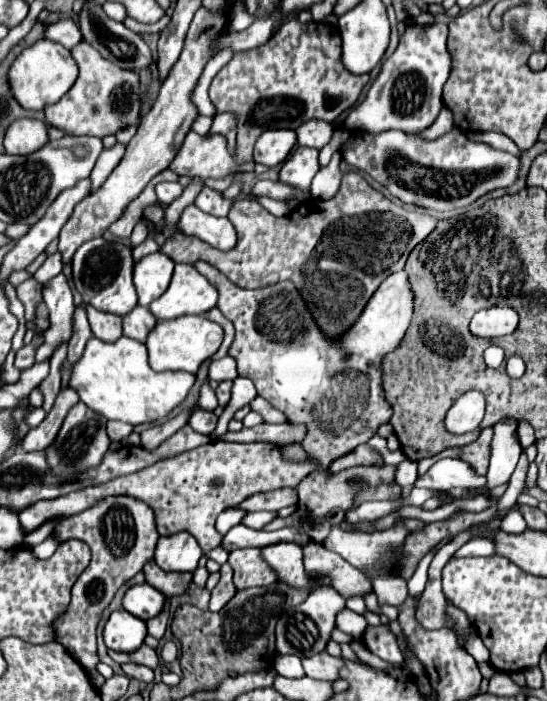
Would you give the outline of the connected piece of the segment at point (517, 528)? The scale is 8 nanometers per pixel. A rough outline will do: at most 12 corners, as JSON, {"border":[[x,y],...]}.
{"border":[[521,504],[505,514],[501,528],[505,532],[523,532],[527,528]]}

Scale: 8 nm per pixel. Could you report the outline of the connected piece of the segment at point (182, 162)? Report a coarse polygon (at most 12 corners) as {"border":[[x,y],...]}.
{"border":[[187,134],[171,170],[181,176],[223,178],[253,172],[237,165],[223,134]]}

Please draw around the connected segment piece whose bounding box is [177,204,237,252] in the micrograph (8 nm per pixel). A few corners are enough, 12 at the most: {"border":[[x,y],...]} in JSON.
{"border":[[195,204],[177,226],[217,250],[229,252],[237,232],[229,218],[205,214]]}

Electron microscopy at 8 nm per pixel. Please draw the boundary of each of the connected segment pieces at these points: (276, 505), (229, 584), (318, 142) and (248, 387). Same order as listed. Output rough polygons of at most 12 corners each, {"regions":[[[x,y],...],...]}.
{"regions":[[[277,488],[243,500],[245,512],[295,506],[297,488]],[[221,566],[221,580],[213,588],[208,610],[218,612],[235,596],[233,570]],[[319,120],[297,128],[297,142],[321,150],[333,126]],[[235,378],[231,402],[219,416],[213,440],[228,431],[235,410],[249,404],[257,390],[251,380]]]}

